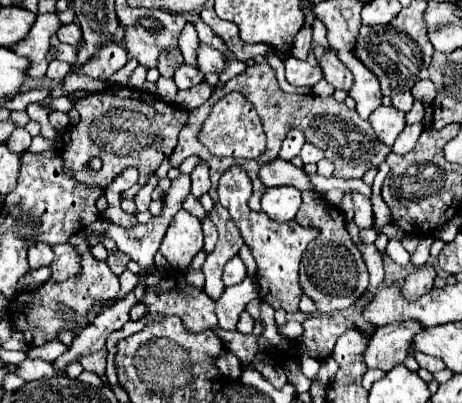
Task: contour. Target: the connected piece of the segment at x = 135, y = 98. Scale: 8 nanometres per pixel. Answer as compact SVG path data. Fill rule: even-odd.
M107 88L93 92L75 102L75 108L81 120L77 126L71 126L69 144L59 150L59 156L65 162L65 174L87 186L107 188L125 168L133 166L139 170L139 180L133 188L125 190L121 198L133 198L139 188L145 186L147 176L159 168L163 158L171 156L177 146L177 132L185 126L183 116L179 116L185 114L185 110L165 104L149 92L133 88ZM93 156L103 160L101 172L89 172L87 162Z

